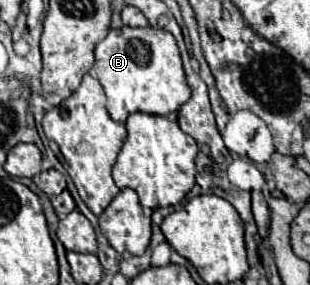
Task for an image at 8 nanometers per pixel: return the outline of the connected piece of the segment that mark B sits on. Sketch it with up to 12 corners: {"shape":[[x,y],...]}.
{"shape":[[110,30],[94,74],[108,114],[172,116],[190,98],[176,40]]}

